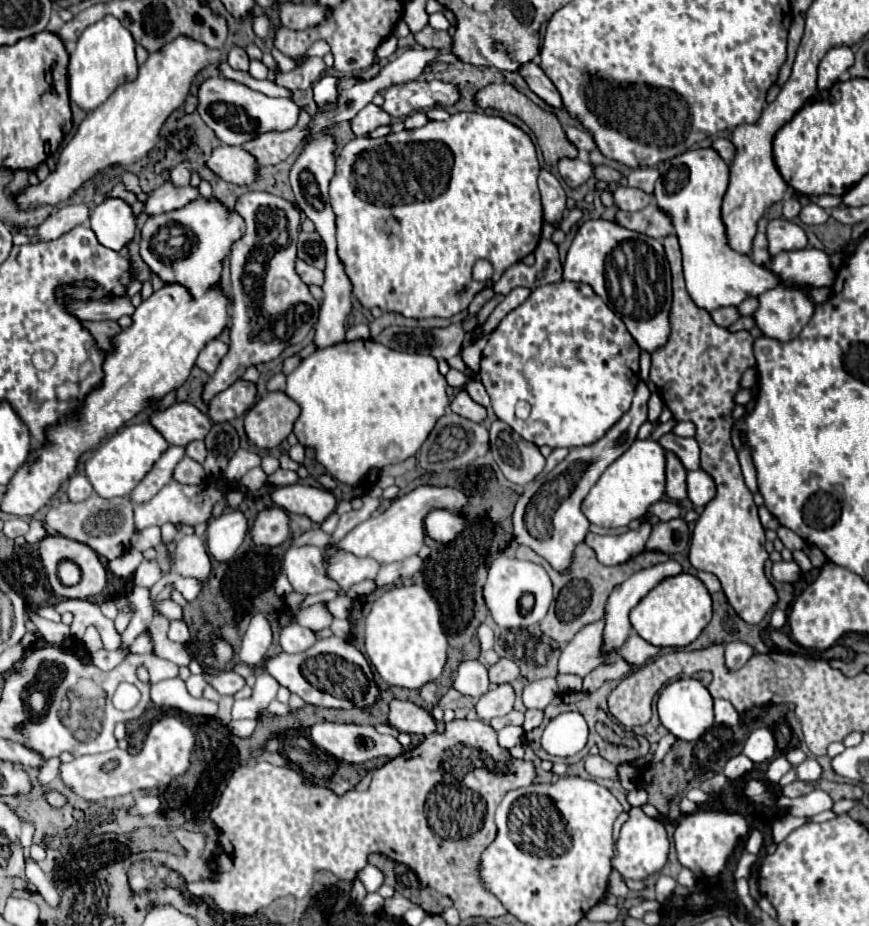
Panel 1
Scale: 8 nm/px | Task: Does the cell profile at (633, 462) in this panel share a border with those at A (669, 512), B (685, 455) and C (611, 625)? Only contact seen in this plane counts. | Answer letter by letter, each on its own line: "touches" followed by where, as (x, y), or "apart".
A: touches (654, 503)
B: touches (661, 446)
C: apart

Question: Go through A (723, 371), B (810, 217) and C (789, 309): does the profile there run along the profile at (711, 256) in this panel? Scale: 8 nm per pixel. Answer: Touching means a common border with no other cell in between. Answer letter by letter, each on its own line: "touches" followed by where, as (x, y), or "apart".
A: touches (685, 280)
B: apart
C: touches (777, 275)

